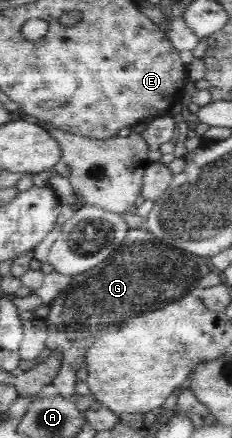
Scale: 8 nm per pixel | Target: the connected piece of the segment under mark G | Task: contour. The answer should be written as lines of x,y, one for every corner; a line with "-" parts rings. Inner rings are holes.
130,229
118,251
93,269
74,275
71,283
49,303
51,312
45,321
47,343
35,359
21,360
17,371
31,370
43,359
57,353
60,355
60,368
53,384
59,395
74,396
78,380
75,375
84,363
86,350
95,345
93,339
103,335
103,331
111,331
115,325
121,327
133,317
166,307
167,303
174,303
195,292
199,279
209,273
207,262
205,256
161,244
147,230

